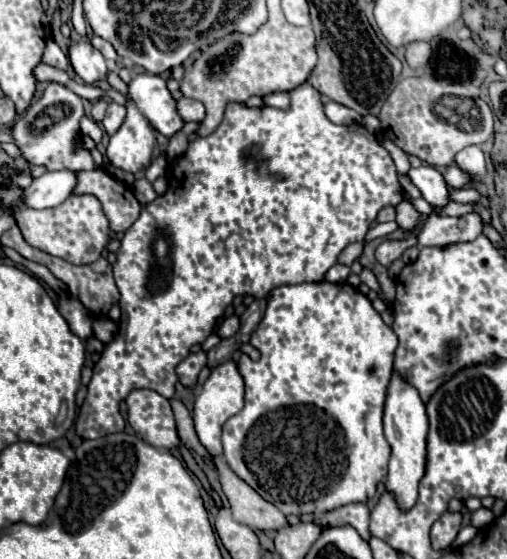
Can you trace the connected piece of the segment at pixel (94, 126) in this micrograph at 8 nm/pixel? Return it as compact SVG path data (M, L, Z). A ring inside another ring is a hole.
M84 115L80 121L80 131L82 134L90 135L96 144L98 144L103 136L101 127L92 119Z

